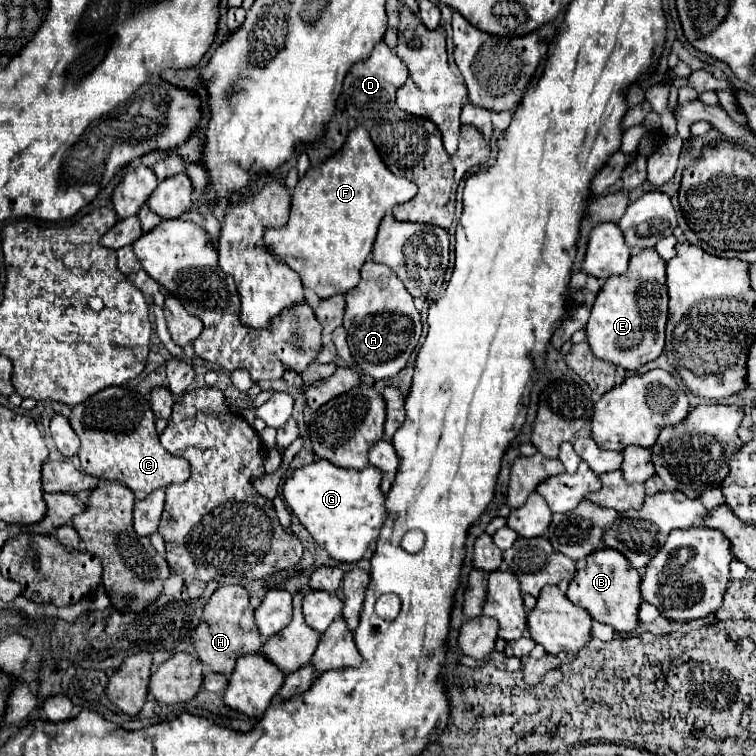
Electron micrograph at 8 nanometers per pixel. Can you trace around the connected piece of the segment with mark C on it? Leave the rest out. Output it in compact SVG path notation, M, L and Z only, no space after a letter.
M106 387L84 403L72 407L68 417L70 427L82 441L80 467L86 475L104 481L118 481L132 489L136 499L146 499L156 489L166 489L172 483L184 483L190 477L188 461L172 457L158 439L154 429L154 413L146 397L126 387Z

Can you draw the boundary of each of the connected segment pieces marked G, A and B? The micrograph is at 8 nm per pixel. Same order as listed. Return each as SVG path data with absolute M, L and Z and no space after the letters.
M326 459L312 461L296 469L282 487L290 511L300 519L314 541L336 561L360 561L364 551L378 539L386 519L384 493L380 493L380 471L366 467L362 471L342 469Z
M374 261L364 263L360 283L344 297L344 329L348 333L348 347L356 365L372 379L390 379L400 373L418 345L422 331L414 297L404 289L404 285L400 285L400 279L392 269Z
M602 547L592 551L584 559L584 565L578 567L574 579L568 585L566 595L574 605L586 609L594 621L606 623L620 633L630 633L638 625L638 605L642 599L640 573L632 569L628 561L624 561L624 557L620 557L620 553L616 553L614 549Z

